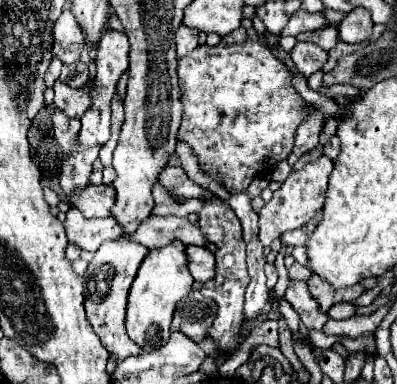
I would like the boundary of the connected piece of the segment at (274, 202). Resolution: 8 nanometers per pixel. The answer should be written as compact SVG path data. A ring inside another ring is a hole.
M320 156L314 162L306 164L302 170L292 170L290 176L282 182L282 186L274 192L272 200L264 204L264 208L258 212L260 220L260 232L258 238L264 246L270 246L276 238L280 238L282 232L288 230L296 230L300 226L304 226L306 222L310 222L316 212L320 212L324 208L324 198L326 198L326 184L328 184L328 176L332 172L332 160L328 156Z

